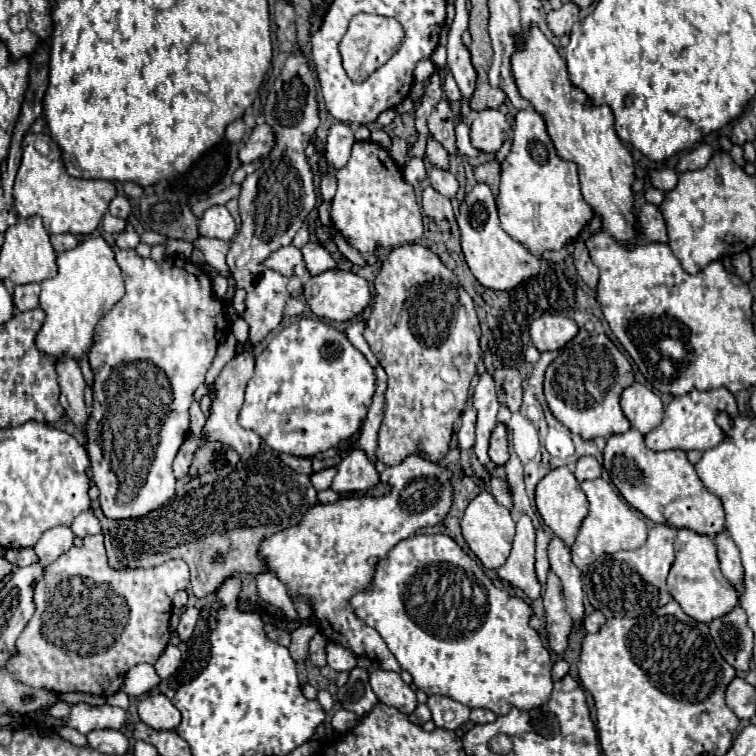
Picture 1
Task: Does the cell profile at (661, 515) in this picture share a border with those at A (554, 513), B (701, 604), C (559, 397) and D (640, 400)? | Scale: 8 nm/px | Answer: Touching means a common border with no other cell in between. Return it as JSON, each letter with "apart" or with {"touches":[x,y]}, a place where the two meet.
{"A":"apart","B":{"touches":[695,531]},"C":{"touches":[618,433]},"D":{"touches":[638,430]}}

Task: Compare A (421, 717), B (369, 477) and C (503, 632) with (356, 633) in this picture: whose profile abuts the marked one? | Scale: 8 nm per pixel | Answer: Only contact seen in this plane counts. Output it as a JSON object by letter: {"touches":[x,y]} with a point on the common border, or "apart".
{"A":"apart","B":{"touches":[352,493]},"C":{"touches":[367,587]}}

